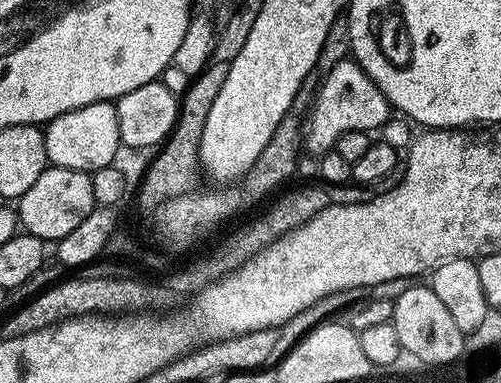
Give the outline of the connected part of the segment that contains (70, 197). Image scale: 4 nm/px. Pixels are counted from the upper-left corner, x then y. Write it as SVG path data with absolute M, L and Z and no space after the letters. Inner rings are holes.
M49 167L42 171L34 187L18 199L21 224L29 234L41 237L46 243L61 241L78 223L82 223L92 209L97 208L91 176L82 169Z

